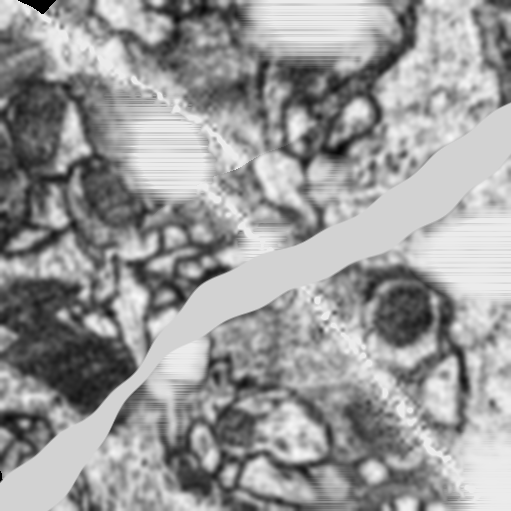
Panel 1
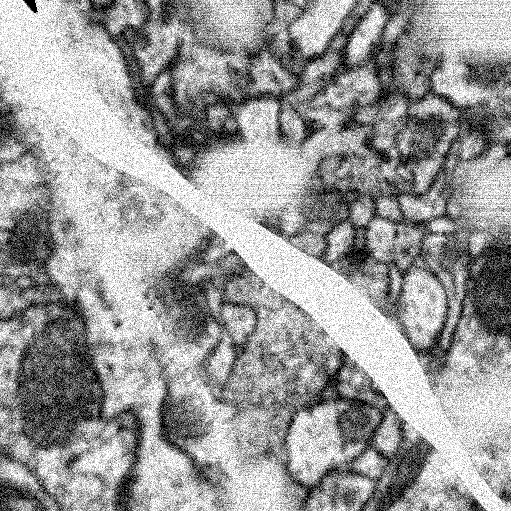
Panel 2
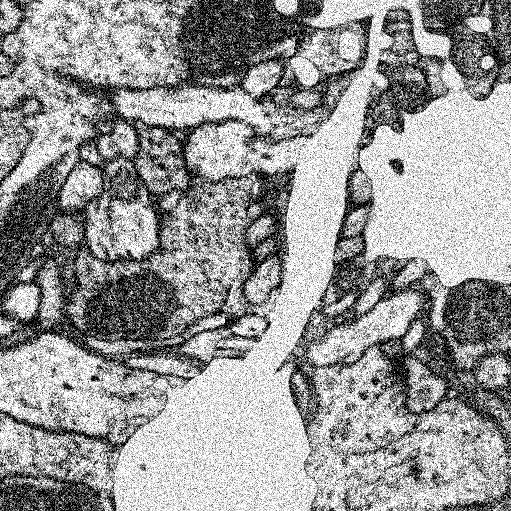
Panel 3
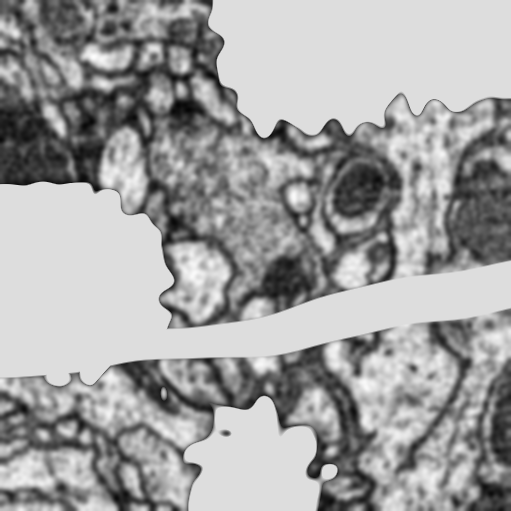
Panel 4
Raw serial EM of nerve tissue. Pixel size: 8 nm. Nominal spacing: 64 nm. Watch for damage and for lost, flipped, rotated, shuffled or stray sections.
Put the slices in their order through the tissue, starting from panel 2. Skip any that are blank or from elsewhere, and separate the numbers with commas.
2, 4, 1, 3

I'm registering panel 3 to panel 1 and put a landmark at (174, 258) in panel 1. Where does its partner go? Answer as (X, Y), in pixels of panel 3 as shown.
(280, 205)

